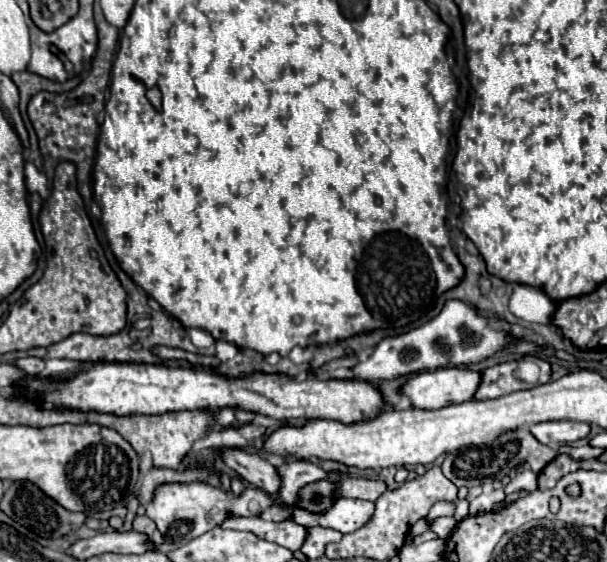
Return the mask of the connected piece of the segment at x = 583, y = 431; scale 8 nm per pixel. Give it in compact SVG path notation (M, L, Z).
M542 421L538 425L530 425L528 429L544 445L572 443L590 433L590 425L580 421Z

